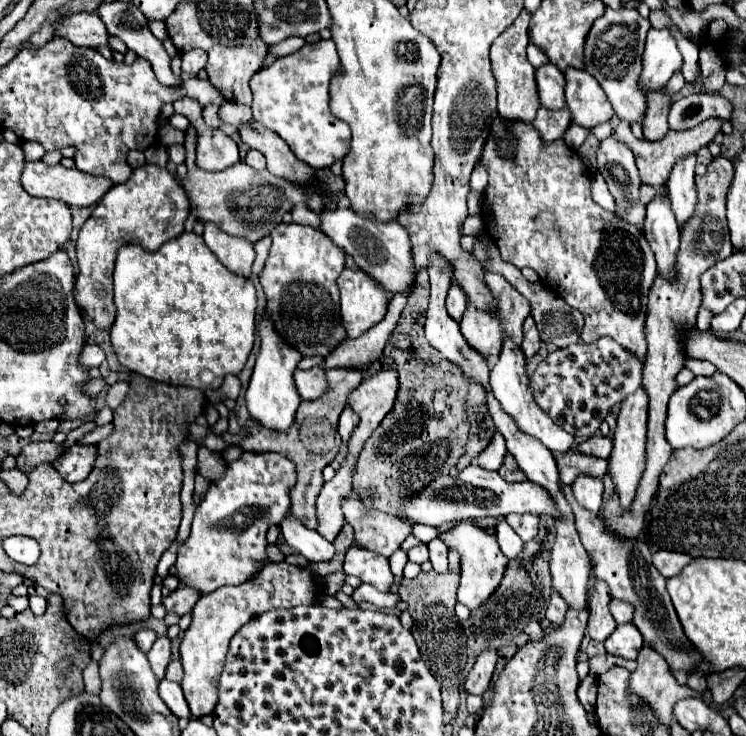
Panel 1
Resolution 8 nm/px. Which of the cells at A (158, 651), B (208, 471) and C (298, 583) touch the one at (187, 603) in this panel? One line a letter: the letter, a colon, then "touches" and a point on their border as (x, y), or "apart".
A: apart
B: apart
C: touches (195, 603)

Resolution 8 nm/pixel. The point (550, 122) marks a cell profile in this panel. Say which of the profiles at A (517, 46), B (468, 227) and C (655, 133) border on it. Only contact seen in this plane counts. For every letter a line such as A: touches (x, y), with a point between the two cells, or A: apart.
A: touches (535, 114)
B: apart
C: apart

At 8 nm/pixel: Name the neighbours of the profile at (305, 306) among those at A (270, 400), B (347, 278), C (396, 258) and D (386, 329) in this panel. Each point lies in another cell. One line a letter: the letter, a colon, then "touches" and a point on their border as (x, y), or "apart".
A: touches (280, 337)
B: touches (340, 303)
C: touches (332, 241)
D: touches (336, 347)

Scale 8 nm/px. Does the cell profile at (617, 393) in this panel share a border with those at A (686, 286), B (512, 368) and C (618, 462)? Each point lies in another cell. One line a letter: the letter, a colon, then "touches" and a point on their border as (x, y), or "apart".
A: touches (642, 372)
B: touches (546, 411)
C: touches (630, 393)

